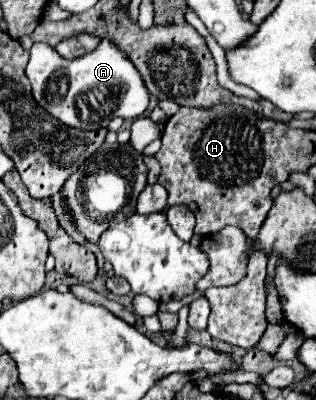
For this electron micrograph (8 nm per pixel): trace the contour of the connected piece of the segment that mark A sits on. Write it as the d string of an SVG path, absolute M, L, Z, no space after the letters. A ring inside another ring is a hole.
M100 41L100 45L74 61L64 59L54 47L44 43L34 43L30 49L30 61L26 65L26 75L32 85L34 101L46 109L52 117L60 123L74 127L74 129L98 129L106 127L112 117L134 119L140 117L148 109L148 89L142 83L140 73L136 67L120 53L120 49L110 41ZM88 91L96 95L98 105L92 105L88 99ZM54 97L60 99L54 99ZM92 115L98 115L98 121Z

